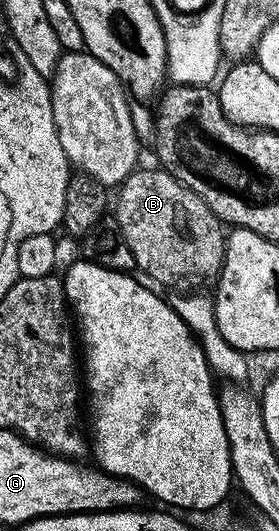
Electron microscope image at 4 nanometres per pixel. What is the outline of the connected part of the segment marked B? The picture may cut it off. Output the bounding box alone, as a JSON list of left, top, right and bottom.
[114,169,225,284]

